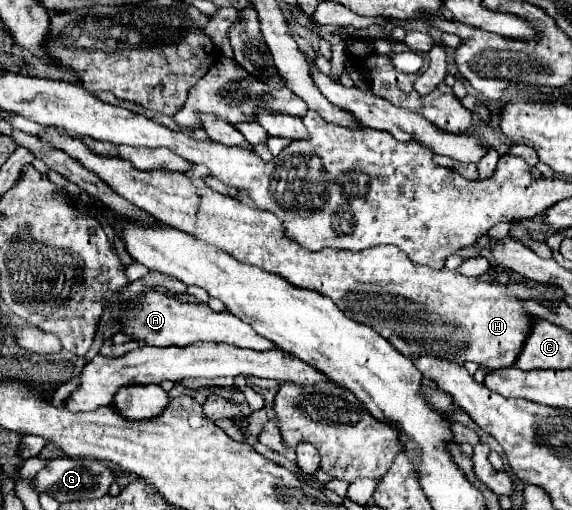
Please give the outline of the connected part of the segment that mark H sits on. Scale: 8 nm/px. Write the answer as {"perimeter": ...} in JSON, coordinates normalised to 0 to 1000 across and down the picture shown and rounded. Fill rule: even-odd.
{"perimeter":[[[105,253],[77,257],[66,269],[140,316],[150,331],[182,351],[210,386],[290,441],[311,445],[315,453],[395,492],[420,516],[448,520],[503,547],[510,559],[577,582],[594,610],[619,629],[654,641],[692,688],[720,704],[755,696],[804,716],[829,708],[839,720],[857,724],[892,720],[923,657],[923,614],[909,602],[906,586],[955,586],[944,571],[923,567],[913,555],[839,555],[780,527],[759,531],[741,520],[724,520],[685,480],[661,480],[626,496],[573,484],[542,492],[510,469],[497,469],[483,422],[462,418],[420,390],[385,382],[360,367],[353,351],[332,351],[322,339],[301,335],[245,335],[206,308],[164,304],[143,276],[126,273]]]}

